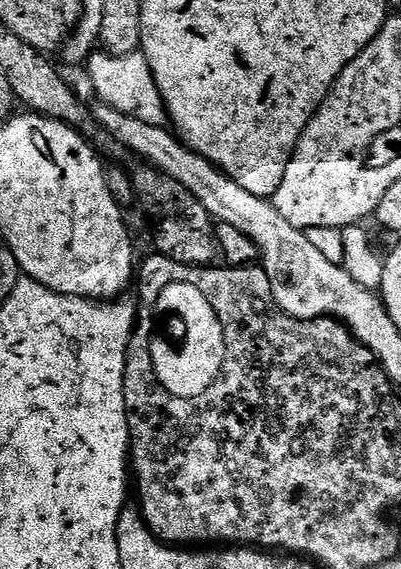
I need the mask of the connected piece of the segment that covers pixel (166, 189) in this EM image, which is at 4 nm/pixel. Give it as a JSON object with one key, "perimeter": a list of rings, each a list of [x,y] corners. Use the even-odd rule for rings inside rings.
{"perimeter":[[[140,164],[130,175],[135,197],[144,205],[145,212],[153,218],[155,249],[170,260],[187,266],[211,267],[215,263],[212,261],[219,259],[221,253],[216,239],[217,223],[206,212],[206,208],[202,208],[202,204],[198,204],[198,200],[194,200],[194,196],[190,196],[190,192],[186,192],[182,184],[178,184],[178,180],[166,176],[154,166]]]}

